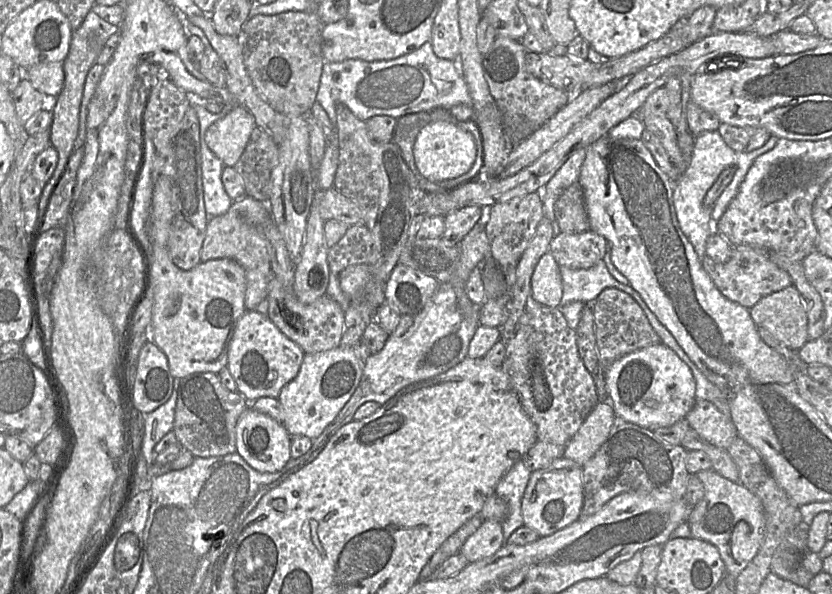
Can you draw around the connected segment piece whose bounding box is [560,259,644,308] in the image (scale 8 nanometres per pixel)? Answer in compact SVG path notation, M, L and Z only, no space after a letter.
M603 259L588 269L560 267L563 295L560 308L567 303L580 301L593 303L606 288L617 288L632 296L636 302L644 301L641 295L629 285L618 282L608 271Z

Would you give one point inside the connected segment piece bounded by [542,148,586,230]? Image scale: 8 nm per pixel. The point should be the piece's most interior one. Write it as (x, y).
(568, 173)

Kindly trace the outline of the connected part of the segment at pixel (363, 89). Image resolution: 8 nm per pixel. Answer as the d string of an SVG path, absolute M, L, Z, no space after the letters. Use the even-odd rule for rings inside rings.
M431 41L418 49L391 60L365 61L349 59L342 62L325 62L320 78L316 101L326 112L335 127L335 133L327 135L326 149L314 180L320 190L333 187L338 166L338 139L336 136L336 107L344 104L360 120L377 115L395 119L418 111L436 107L451 108L458 104L472 106L472 99L463 75L459 74L453 60L439 58L433 52Z

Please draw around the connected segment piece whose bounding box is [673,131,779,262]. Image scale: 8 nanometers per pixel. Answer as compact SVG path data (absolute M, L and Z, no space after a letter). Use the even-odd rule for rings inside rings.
M707 131L696 136L690 163L678 181L673 184L673 203L679 226L693 245L700 262L705 255L706 243L710 234L714 231L715 222L723 215L737 195L749 168L757 157L771 150L778 141L777 136L771 135L760 148L750 152L736 152L725 143L718 131ZM728 166L735 166L735 173L731 182L716 200L711 211L710 208L703 205L704 196L720 173Z

